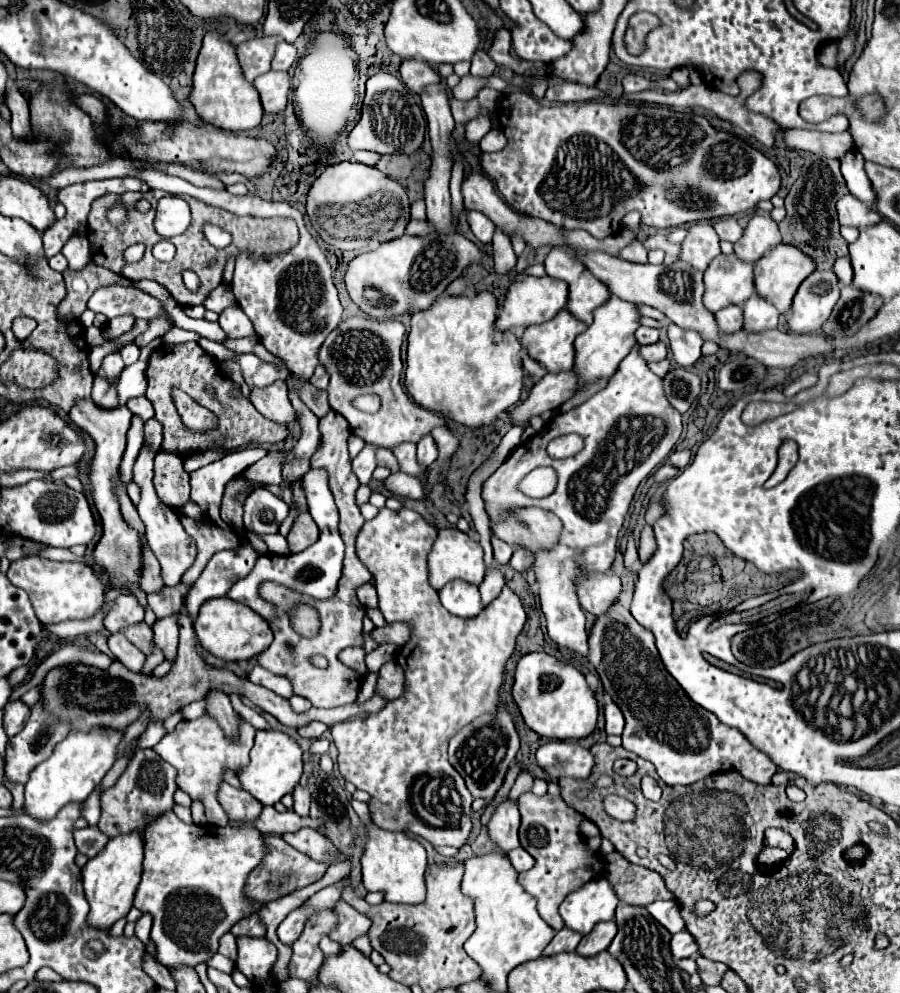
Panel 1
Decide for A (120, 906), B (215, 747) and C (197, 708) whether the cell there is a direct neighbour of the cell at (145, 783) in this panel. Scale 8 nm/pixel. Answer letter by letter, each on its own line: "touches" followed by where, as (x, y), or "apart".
A: touches (126, 833)
B: touches (167, 763)
C: apart

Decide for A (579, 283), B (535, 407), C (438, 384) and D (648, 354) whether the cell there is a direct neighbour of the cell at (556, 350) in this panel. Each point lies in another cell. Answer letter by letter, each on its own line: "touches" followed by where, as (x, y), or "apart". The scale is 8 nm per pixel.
A: touches (576, 317)
B: touches (558, 372)
C: touches (521, 345)
D: apart

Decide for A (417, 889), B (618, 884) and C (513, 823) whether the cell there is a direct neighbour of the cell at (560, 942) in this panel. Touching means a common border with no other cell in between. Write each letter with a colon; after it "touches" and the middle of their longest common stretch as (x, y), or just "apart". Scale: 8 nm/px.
A: apart
B: apart
C: apart

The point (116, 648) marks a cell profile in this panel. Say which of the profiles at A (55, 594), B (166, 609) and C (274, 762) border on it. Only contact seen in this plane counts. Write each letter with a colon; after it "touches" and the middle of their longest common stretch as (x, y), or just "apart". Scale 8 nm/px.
A: apart
B: apart
C: apart

